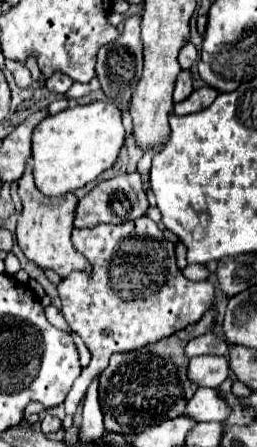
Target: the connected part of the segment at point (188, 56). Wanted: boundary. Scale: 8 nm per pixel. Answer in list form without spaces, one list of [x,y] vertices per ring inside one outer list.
[[[187,43],[179,53],[179,63],[183,69],[191,69],[195,61],[197,61],[197,49],[193,47],[193,43]]]

